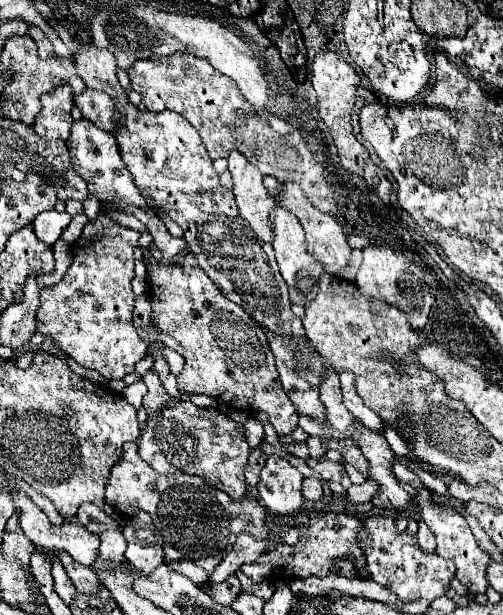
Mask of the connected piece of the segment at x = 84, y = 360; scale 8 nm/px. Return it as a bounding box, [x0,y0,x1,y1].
[37,214,147,380]

